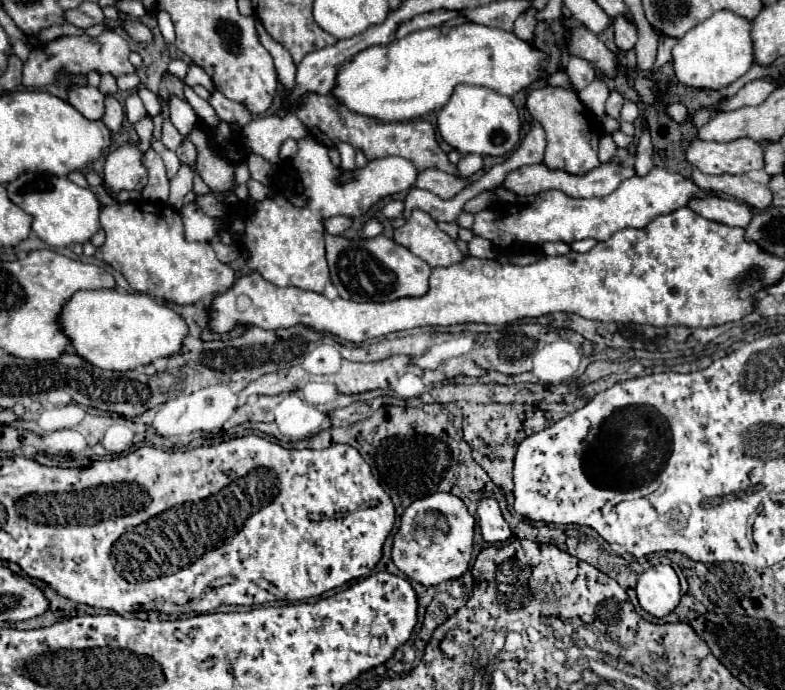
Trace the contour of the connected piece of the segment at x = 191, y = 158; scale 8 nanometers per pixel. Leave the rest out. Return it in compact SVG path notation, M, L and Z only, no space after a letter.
M185 138L181 142L181 146L177 148L177 156L179 156L181 162L185 162L189 166L195 166L195 160L197 160L197 148L195 148L195 144L189 138Z

